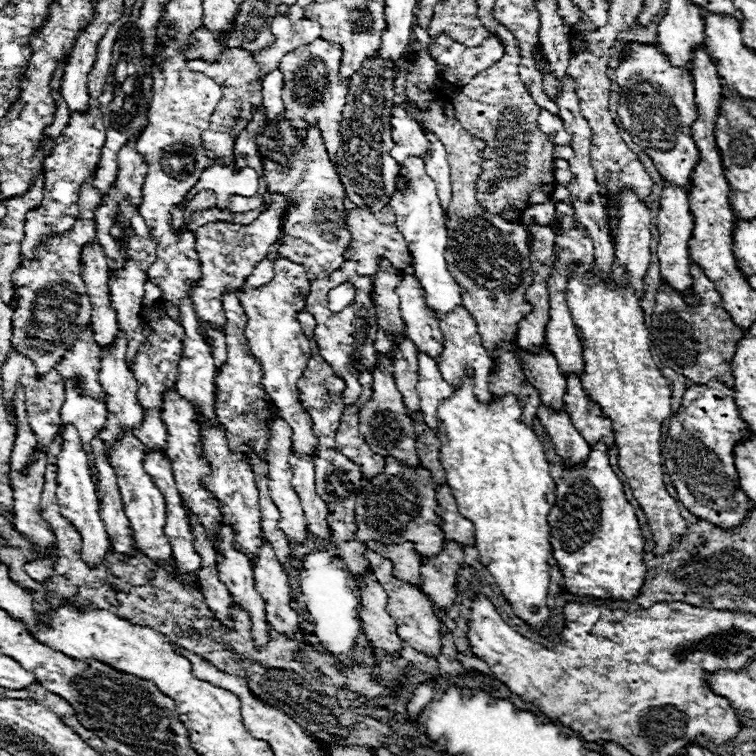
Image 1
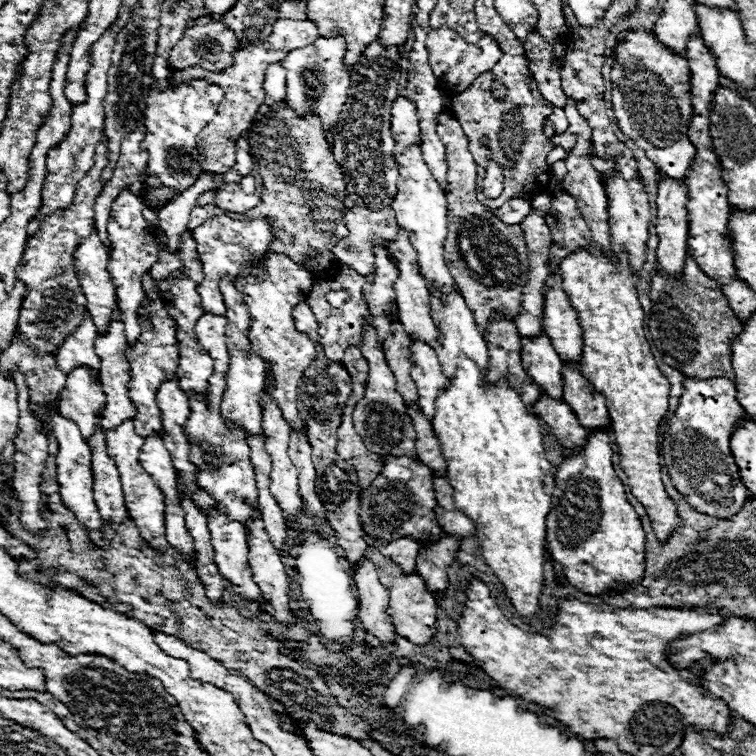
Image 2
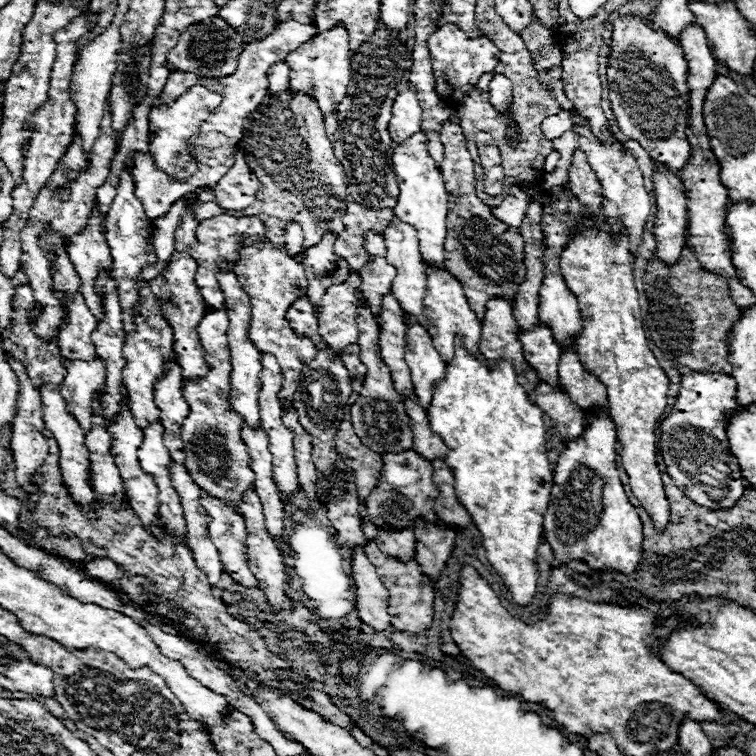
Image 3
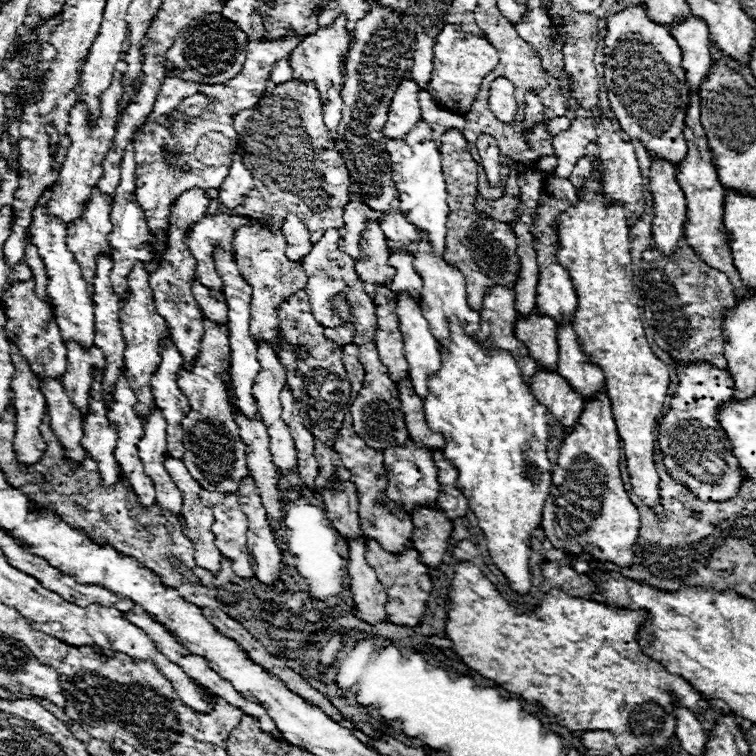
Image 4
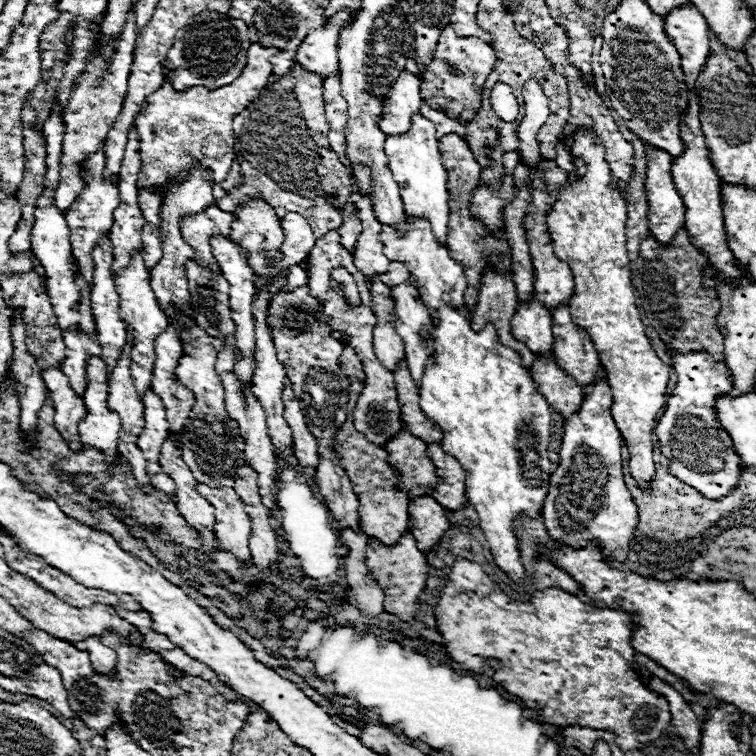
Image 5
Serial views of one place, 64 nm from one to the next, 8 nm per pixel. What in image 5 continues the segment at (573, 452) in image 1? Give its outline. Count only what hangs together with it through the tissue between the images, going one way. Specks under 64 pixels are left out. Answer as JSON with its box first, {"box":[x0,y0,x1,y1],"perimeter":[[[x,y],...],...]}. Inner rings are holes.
{"box":[530,354,584,418],"perimeter":[[[536,354],[530,372],[540,394],[556,412],[560,412],[564,418],[570,418],[574,412],[578,412],[580,402],[584,400],[582,386],[570,374],[566,374],[554,358],[550,360],[542,354]]]}

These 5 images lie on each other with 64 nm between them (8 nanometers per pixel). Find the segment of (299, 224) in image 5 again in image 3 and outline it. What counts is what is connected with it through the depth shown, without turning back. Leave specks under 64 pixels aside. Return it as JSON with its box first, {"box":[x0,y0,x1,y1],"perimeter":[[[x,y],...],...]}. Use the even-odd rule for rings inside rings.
{"box":[284,222,302,258],"perimeter":[[[288,222],[284,230],[284,238],[286,238],[288,256],[296,258],[298,254],[302,254],[302,228],[296,222]]]}

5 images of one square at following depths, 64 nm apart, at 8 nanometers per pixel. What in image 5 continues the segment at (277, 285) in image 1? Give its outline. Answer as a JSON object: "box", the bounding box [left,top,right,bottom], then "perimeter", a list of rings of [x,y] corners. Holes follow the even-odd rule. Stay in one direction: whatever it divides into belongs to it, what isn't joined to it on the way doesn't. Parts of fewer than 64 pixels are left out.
{"box":[230,198,308,290],"perimeter":[[[250,198],[248,202],[242,202],[236,206],[234,212],[234,222],[232,222],[232,230],[230,230],[230,238],[240,240],[240,244],[250,252],[248,264],[254,270],[254,274],[260,278],[256,282],[256,286],[264,286],[268,282],[268,260],[272,256],[280,256],[278,248],[284,240],[282,228],[280,228],[280,218],[276,216],[276,212],[262,200],[262,198]],[[292,266],[290,274],[288,274],[288,284],[282,290],[292,290],[292,288],[298,288],[298,286],[304,286],[306,280],[308,280],[306,270],[300,268],[300,266]]]}

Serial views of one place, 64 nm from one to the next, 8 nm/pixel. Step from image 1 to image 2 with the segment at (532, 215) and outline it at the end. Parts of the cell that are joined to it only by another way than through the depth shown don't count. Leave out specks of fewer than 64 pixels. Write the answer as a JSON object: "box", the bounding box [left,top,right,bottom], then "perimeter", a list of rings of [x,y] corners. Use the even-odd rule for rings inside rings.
{"box":[532,192,550,216],"perimeter":[[[542,192],[540,196],[532,196],[532,208],[538,208],[542,216],[546,216],[550,210],[550,196],[546,192]]]}

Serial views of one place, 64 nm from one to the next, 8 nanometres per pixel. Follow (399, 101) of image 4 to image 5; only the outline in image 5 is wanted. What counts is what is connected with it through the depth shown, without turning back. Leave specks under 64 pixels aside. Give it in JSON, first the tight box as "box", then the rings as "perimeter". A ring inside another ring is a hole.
{"box":[380,70,422,136],"perimeter":[[[404,70],[388,90],[384,100],[384,116],[380,118],[380,130],[386,136],[396,136],[410,128],[412,114],[416,114],[422,106],[420,82],[422,80],[418,76]]]}

